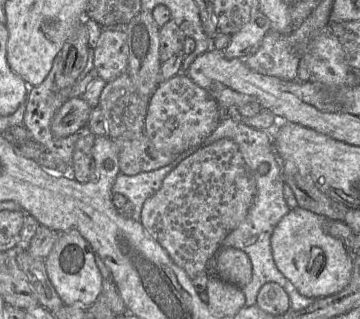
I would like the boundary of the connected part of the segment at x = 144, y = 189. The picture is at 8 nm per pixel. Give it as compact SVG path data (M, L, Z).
M189 150L178 155L171 164L157 170L142 172L133 176L121 172L118 174L113 184L113 192L124 195L134 205L135 214L131 216L132 219L140 220L140 211L142 211L145 201L161 188L164 178L194 151Z

